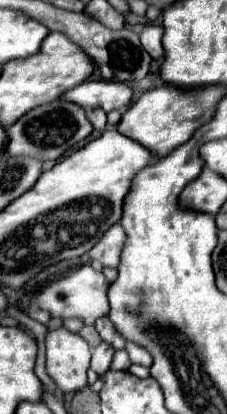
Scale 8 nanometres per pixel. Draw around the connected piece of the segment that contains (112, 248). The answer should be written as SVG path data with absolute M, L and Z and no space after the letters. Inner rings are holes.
M115 224L105 232L105 236L97 242L97 246L89 252L89 256L93 260L99 260L105 268L117 268L123 244L125 244L125 230L121 224Z

